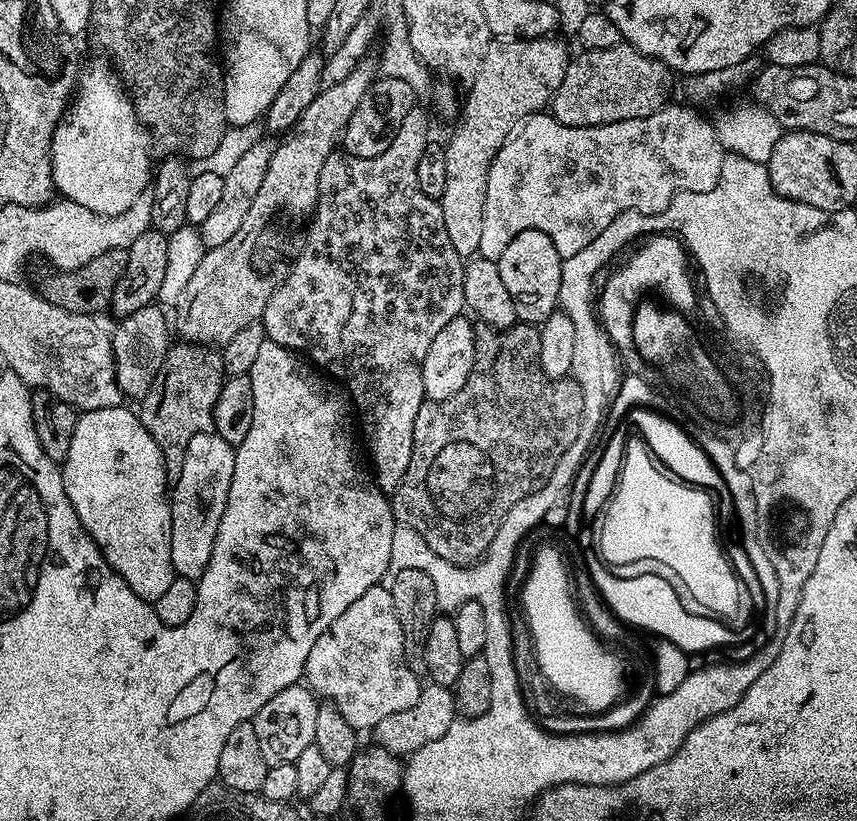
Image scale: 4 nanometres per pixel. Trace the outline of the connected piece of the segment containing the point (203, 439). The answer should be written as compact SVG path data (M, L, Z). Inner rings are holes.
M215 431L190 438L190 446L186 446L182 474L178 474L178 482L170 488L170 562L177 576L199 581L208 569L214 554L214 538L218 538L218 526L226 510L230 482L234 478L235 457L235 447L216 435Z

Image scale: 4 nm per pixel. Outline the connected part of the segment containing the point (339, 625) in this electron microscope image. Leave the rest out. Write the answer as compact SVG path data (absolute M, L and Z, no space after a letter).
M383 583L366 590L358 602L350 602L344 613L326 626L306 658L304 676L307 687L333 704L357 730L371 730L382 718L410 710L418 702L422 680L406 666L402 626L394 614L392 593Z

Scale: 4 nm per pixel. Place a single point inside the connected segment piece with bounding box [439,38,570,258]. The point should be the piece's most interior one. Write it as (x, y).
(517, 77)

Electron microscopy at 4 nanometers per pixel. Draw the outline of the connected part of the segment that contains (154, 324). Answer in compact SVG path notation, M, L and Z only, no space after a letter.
M153 302L142 306L142 310L134 310L134 314L123 317L120 324L111 333L112 353L114 354L114 370L116 381L125 397L143 398L150 390L158 370L162 370L162 362L170 347L170 320L164 317L165 309Z

